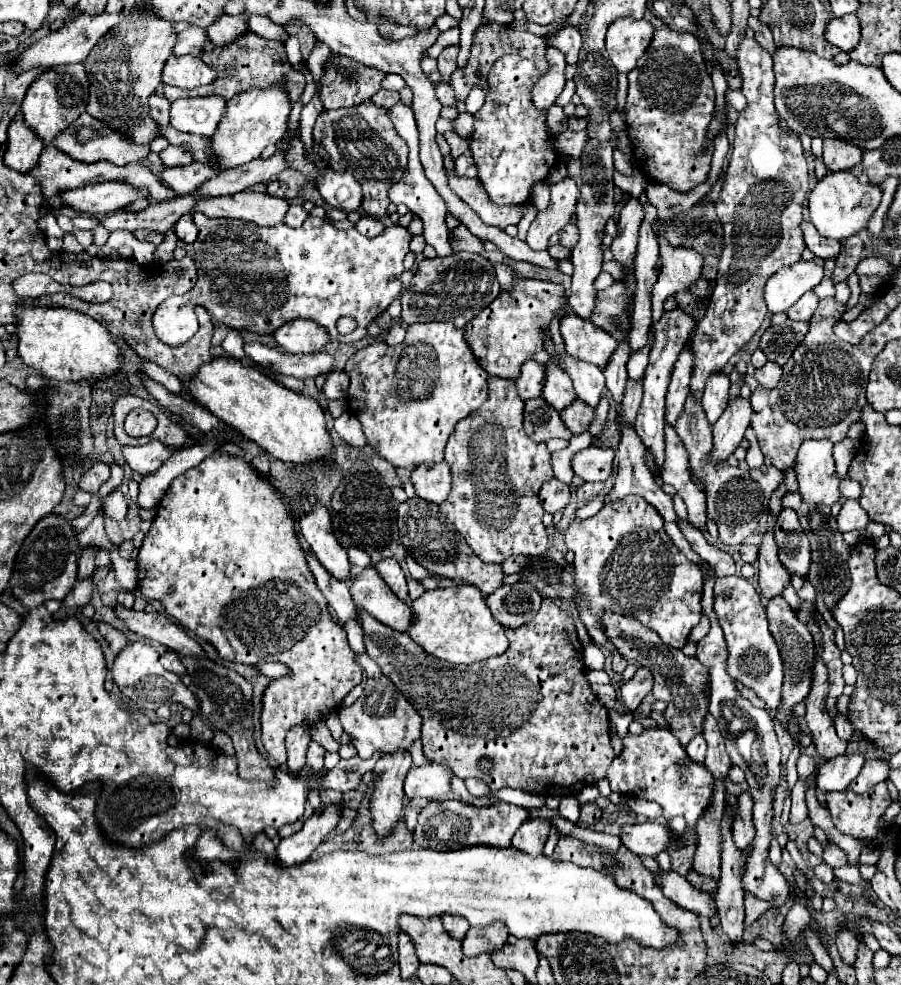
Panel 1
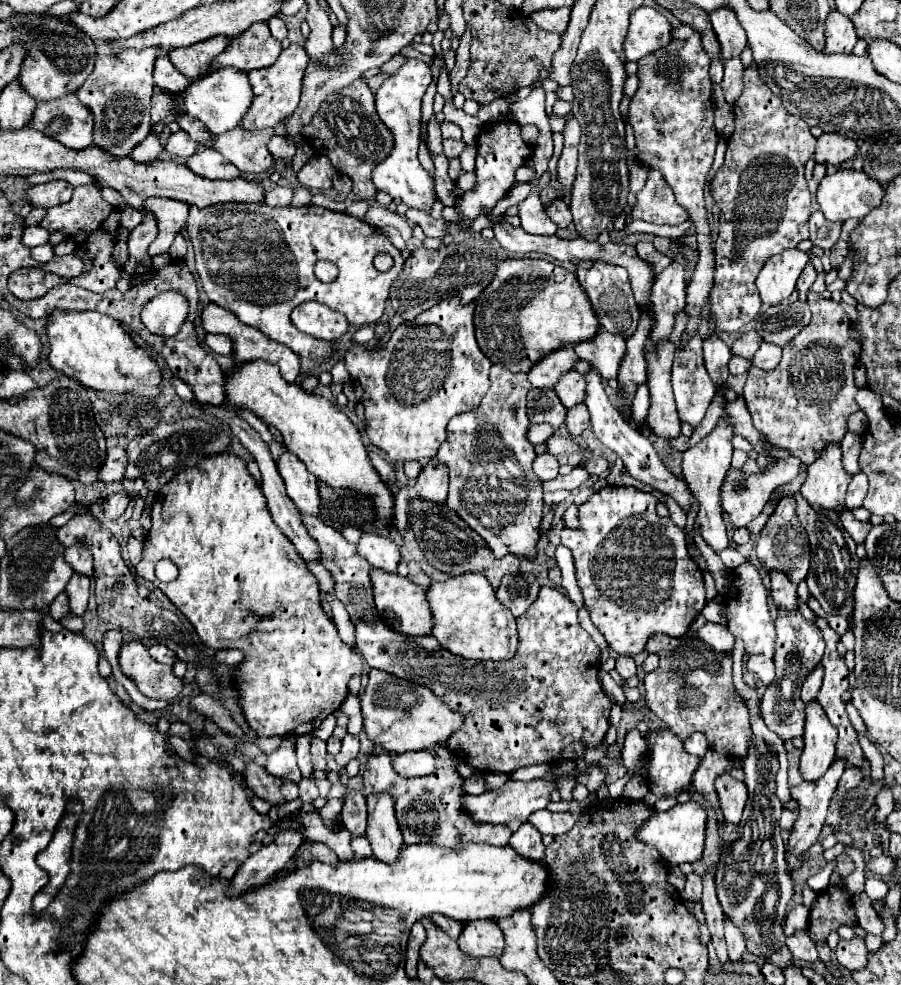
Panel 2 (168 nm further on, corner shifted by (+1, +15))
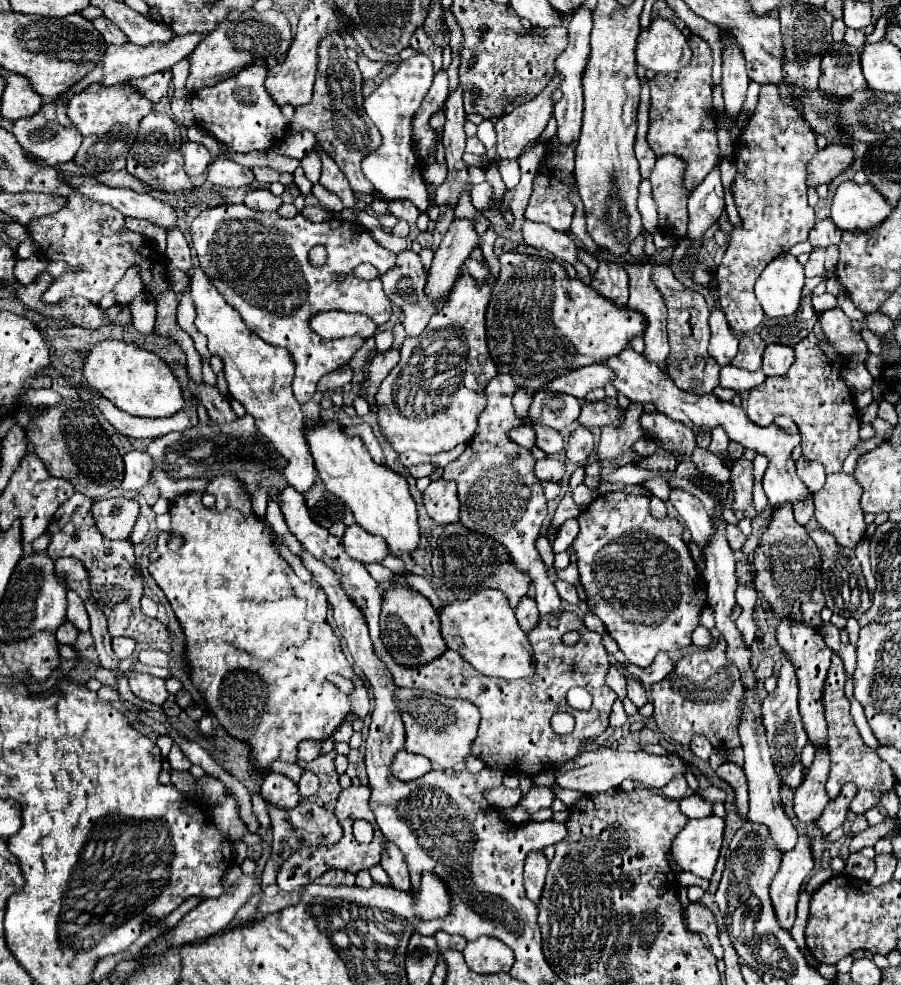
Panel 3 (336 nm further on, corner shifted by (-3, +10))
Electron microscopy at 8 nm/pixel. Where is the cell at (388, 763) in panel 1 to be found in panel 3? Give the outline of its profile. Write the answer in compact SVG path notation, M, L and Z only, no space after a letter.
M392 841L384 843L380 865L388 873L392 885L396 889L410 889L410 875L408 875L408 869L406 869L404 855L400 853L400 849Z

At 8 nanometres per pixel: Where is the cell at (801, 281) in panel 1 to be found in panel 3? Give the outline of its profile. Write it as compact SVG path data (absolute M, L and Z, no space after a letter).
M790 253L776 257L756 281L756 297L768 317L786 317L798 309L804 265Z

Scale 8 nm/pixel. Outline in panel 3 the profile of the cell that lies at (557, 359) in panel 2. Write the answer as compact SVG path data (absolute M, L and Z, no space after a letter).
M586 365L552 379L552 389L556 393L568 393L578 399L584 399L588 391L592 391L594 387L604 387L606 383L610 383L610 379L612 379L612 371L608 367Z

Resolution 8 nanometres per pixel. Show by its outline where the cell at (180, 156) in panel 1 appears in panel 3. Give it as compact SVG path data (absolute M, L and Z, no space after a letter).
M184 141L180 151L182 151L182 157L184 157L184 171L188 175L204 173L208 163L212 161L212 155L208 153L208 149L200 143L194 143L194 141Z

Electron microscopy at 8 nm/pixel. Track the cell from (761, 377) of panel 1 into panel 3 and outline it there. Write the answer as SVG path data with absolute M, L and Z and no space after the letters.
M768 345L764 351L764 373L770 375L784 375L794 361L794 349L786 345Z

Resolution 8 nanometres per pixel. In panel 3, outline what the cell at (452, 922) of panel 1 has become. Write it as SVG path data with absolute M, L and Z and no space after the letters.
M438 931L438 933L434 935L434 939L438 941L438 949L440 949L440 953L446 951L446 949L458 949L458 951L462 951L462 949L466 947L466 939L460 937L460 935L450 935L450 933Z

